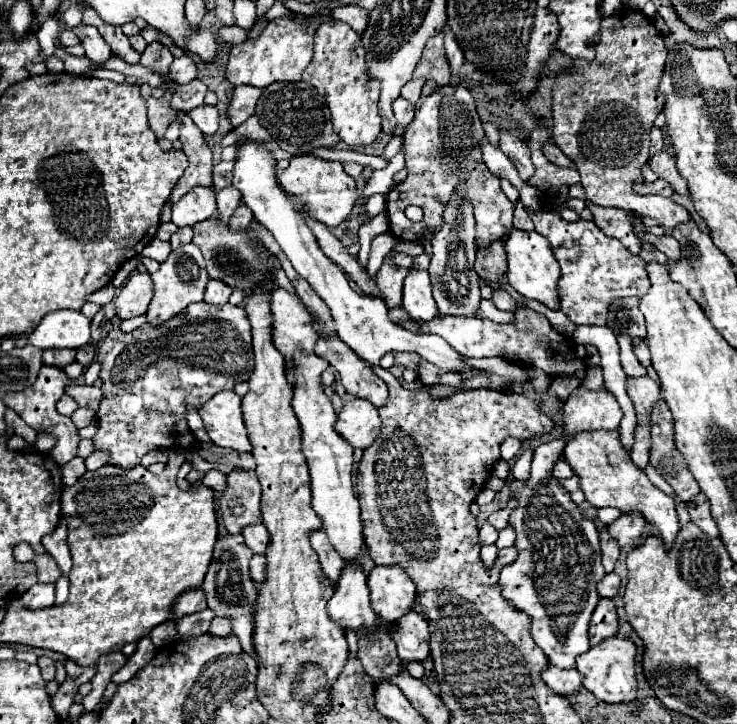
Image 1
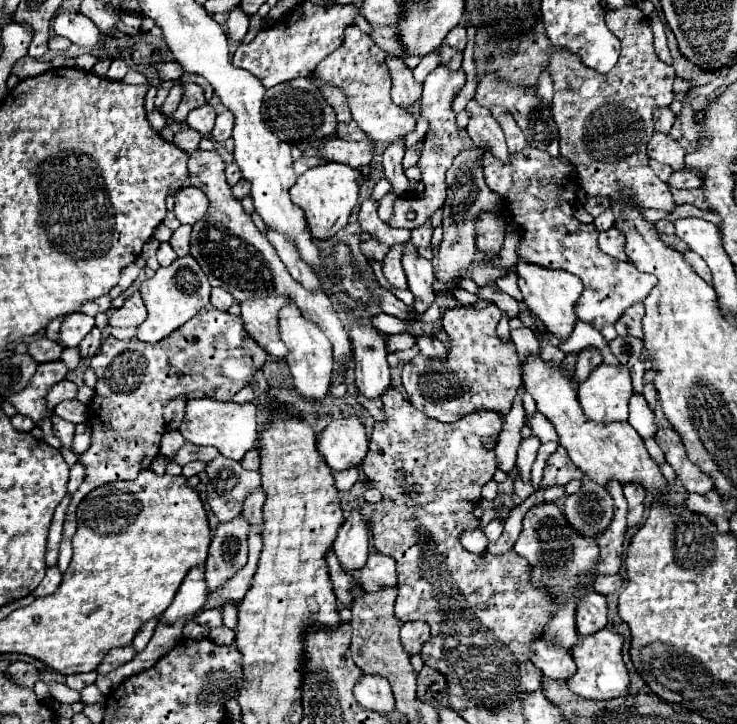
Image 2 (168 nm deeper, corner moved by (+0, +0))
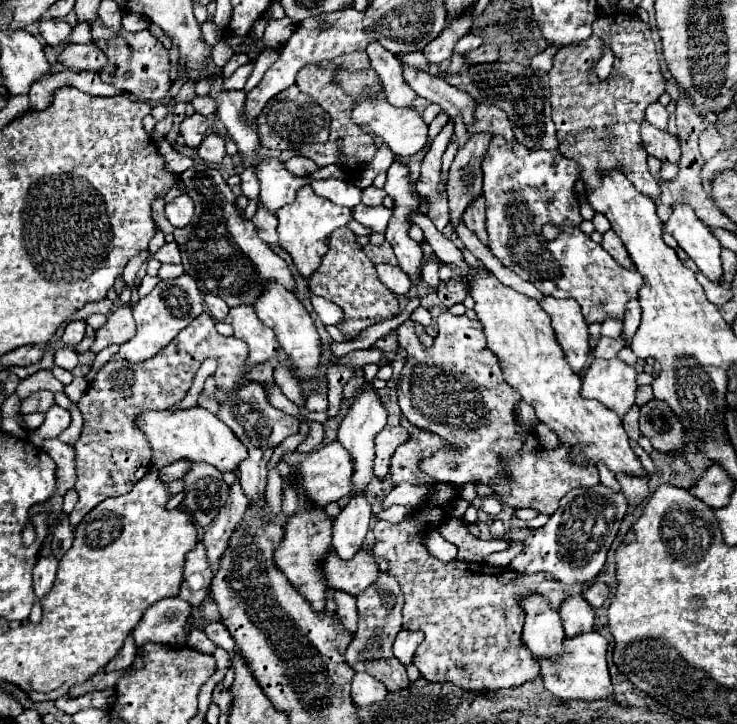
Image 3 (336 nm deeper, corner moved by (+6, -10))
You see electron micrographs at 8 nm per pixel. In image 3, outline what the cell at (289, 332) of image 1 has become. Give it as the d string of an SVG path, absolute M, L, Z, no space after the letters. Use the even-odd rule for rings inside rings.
M244 306L242 308L230 308L226 322L234 328L234 336L242 338L248 348L248 364L264 364L272 358L276 358L278 354L278 342L276 336L270 328L266 328L260 320L258 314L254 310L254 306Z

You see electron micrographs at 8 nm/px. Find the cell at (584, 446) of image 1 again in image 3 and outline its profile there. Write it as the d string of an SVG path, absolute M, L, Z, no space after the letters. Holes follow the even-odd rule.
M472 270L472 282L470 282L470 296L474 298L474 312L476 318L482 322L488 346L498 354L498 358L502 360L502 368L504 368L504 378L506 382L520 392L522 400L528 402L534 410L538 420L548 426L558 438L562 446L570 448L570 460L578 466L588 466L588 464L600 464L604 462L608 466L608 470L612 474L624 472L624 474L632 474L632 476L648 476L648 472L644 470L644 466L640 464L640 460L636 458L636 454L630 448L630 440L622 428L622 420L618 416L614 416L614 412L610 412L606 406L594 402L594 400L584 400L580 398L580 378L572 372L572 368L566 364L562 350L558 348L558 342L554 340L554 332L550 326L550 316L546 316L546 312L538 306L536 300L518 294L516 290L500 284L488 270Z

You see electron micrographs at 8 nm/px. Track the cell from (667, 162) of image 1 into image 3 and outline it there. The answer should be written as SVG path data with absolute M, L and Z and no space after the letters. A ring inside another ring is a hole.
M642 122L642 144L650 156L656 156L662 162L678 162L680 160L680 144L676 136L662 132L658 128L650 128L650 124Z

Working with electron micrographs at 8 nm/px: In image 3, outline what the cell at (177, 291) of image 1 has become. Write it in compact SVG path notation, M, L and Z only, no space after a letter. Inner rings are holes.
M178 276L172 280L160 280L156 288L138 300L138 304L132 308L138 332L134 338L124 342L120 346L120 356L130 362L142 362L154 356L158 350L162 350L166 344L170 344L182 328L186 328L194 318L198 318L204 312L204 300L198 292L192 276Z

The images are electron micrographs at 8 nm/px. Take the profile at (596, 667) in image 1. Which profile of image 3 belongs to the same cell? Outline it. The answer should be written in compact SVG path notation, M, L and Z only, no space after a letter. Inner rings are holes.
M586 632L574 638L566 638L566 650L556 662L540 660L540 668L542 668L540 676L544 678L546 690L560 700L596 702L596 700L606 700L608 696L612 696L614 688L612 688L612 680L608 672L606 648L608 648L608 642L598 632Z

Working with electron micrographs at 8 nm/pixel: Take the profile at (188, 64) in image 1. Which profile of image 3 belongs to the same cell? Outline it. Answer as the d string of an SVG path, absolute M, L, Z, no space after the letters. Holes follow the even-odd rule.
M100 20L92 22L92 38L98 48L102 48L108 56L108 66L100 70L100 76L106 84L112 84L116 90L128 92L138 100L162 100L172 82L170 82L170 58L160 40L156 40L148 30L142 32L126 32L118 34L106 30Z

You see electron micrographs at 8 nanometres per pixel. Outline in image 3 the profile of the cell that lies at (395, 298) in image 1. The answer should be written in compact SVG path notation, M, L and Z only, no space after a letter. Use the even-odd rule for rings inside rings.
M378 264L376 266L376 272L378 272L378 278L380 282L390 290L394 292L396 296L402 296L410 290L410 278L398 268L398 266L390 266L390 264Z

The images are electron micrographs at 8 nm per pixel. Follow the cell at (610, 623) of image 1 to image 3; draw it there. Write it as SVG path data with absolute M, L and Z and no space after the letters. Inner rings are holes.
M572 596L570 600L564 600L560 608L560 618L568 638L594 630L594 608L582 596Z

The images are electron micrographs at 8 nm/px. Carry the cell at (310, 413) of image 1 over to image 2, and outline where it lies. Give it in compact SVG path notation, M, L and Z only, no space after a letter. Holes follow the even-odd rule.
M290 298L290 304L280 310L278 318L280 318L280 336L282 336L282 342L284 342L286 348L288 348L286 362L288 362L288 366L290 366L296 392L298 392L302 398L308 398L308 400L314 400L314 402L324 400L326 394L328 394L330 378L332 378L332 370L334 370L332 344L328 342L328 338L322 334L322 330L320 330L314 322L308 322L308 320L300 314L300 310L298 310L298 306L292 302L292 298Z

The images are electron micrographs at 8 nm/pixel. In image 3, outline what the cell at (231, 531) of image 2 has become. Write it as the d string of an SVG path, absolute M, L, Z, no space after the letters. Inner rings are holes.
M238 480L230 486L230 500L226 506L220 510L220 514L214 518L212 524L204 528L204 546L206 546L206 556L210 566L218 566L222 554L228 548L230 536L238 528L238 524L244 520L244 514L248 510L248 500L242 496L242 488Z

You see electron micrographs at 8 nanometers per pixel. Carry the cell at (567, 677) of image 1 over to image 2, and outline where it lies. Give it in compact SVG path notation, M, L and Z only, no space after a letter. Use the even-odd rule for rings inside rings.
M540 634L532 640L530 660L546 678L570 678L576 672L572 654L568 650L560 650L560 646L552 646L552 642L544 642Z

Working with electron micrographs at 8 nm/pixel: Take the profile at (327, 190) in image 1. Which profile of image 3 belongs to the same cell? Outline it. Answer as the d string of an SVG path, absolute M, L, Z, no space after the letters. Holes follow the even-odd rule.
M310 186L300 188L298 194L296 194L296 200L292 204L282 206L282 210L278 210L276 216L278 216L278 238L280 238L278 242L292 256L296 268L306 278L310 276L310 272L314 272L314 268L320 266L320 258L328 250L330 234L336 228L342 228L352 220L350 208L336 206L328 198L314 194L314 190Z

